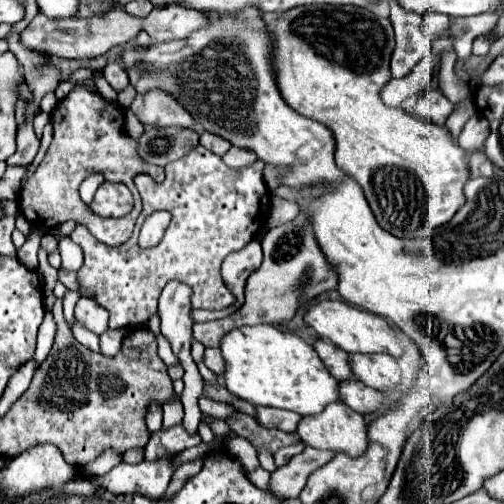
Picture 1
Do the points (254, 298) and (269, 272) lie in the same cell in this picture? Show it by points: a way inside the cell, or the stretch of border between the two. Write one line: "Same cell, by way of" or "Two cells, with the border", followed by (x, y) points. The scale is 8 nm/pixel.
Same cell, by way of (260, 285)

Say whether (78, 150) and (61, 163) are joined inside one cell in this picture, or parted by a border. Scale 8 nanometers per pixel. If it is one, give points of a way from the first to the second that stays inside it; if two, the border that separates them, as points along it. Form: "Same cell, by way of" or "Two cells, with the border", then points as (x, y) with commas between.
Same cell, by way of (60, 153)

